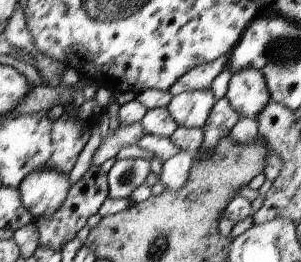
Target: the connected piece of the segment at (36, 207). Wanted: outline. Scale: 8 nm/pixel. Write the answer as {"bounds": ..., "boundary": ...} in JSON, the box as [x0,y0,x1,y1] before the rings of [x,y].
{"bounds":[18,169,71,223],"boundary":[[[41,169],[27,176],[18,190],[34,223],[40,218],[50,219],[57,213],[69,196],[71,187],[66,172]]]}

